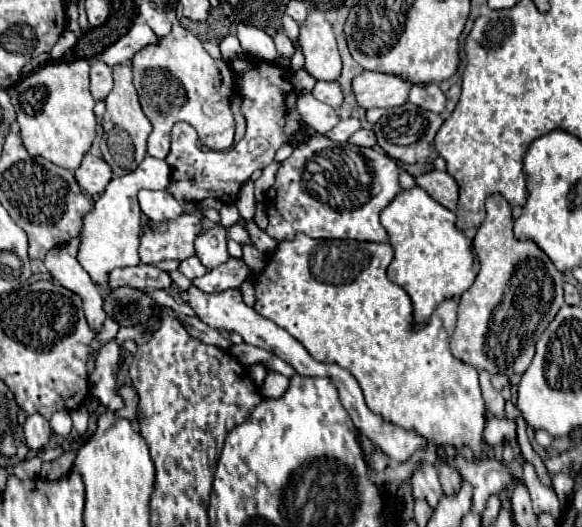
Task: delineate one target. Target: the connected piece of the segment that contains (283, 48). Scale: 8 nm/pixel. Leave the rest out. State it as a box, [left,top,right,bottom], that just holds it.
[275,31,295,59]

